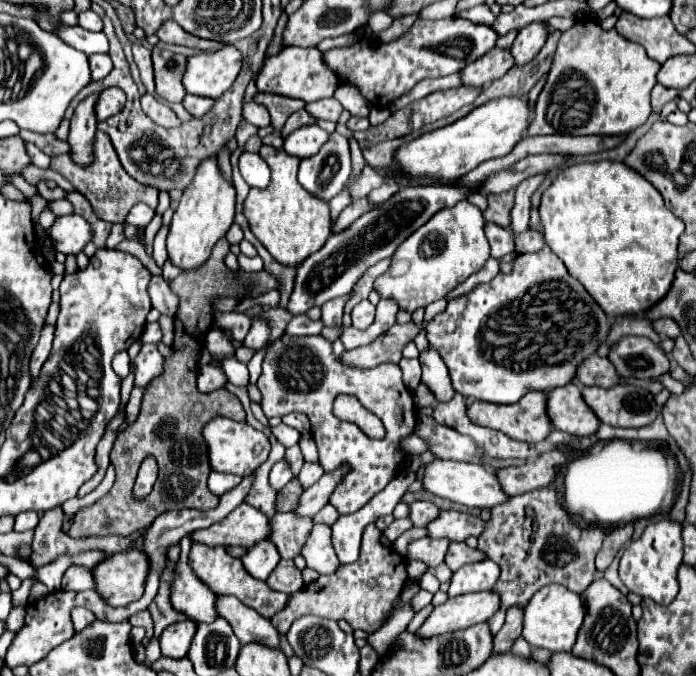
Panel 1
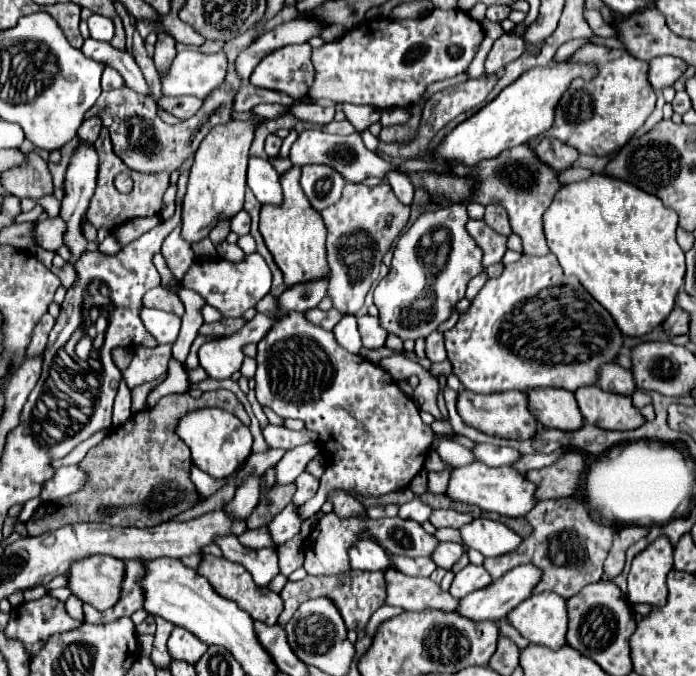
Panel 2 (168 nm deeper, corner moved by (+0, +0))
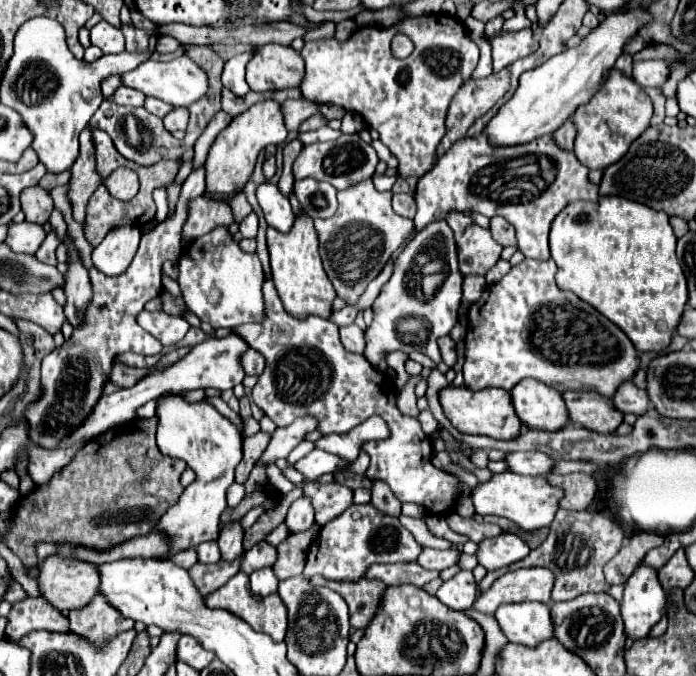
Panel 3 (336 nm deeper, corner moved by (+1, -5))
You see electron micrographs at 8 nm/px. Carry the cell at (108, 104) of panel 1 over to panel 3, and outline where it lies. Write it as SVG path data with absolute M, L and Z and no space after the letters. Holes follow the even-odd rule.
M87 127L85 131L81 131L81 149L79 149L77 161L71 167L71 187L69 187L73 219L79 225L85 225L87 199L93 195L99 183L101 183L101 177L95 171L93 135L91 135L91 127Z

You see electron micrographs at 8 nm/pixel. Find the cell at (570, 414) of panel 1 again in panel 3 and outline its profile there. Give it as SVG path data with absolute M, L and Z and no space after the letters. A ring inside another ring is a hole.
M519 381L517 387L513 387L511 397L521 423L525 423L527 427L559 431L569 423L567 405L561 393L541 381Z

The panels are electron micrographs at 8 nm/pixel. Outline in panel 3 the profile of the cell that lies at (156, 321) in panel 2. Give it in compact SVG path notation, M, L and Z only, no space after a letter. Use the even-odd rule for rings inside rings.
M141 311L137 315L137 323L149 331L155 339L161 341L163 347L173 347L177 345L187 329L189 329L189 323L183 319L183 317L177 317L177 315L167 315L165 311Z

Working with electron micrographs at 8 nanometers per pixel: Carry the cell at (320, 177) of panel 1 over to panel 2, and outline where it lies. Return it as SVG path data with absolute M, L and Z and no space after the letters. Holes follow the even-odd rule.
M304 166L302 168L300 186L306 198L310 200L312 208L318 212L338 202L344 184L346 180L330 166Z

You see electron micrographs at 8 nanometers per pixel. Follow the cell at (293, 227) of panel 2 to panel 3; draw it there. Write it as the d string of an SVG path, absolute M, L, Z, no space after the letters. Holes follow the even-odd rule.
M303 211L295 215L295 223L289 233L281 233L273 227L267 227L267 247L271 255L271 271L273 271L273 283L277 287L277 293L289 313L295 317L307 317L307 315L319 315L327 319L331 313L331 303L335 299L335 289L323 271L321 257L319 257L319 239L317 231L313 227L313 219L309 219Z

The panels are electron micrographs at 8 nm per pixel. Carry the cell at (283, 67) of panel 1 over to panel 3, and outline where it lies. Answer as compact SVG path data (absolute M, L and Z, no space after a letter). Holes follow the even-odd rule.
M261 45L247 65L251 91L277 91L299 87L303 81L303 57L293 47Z

